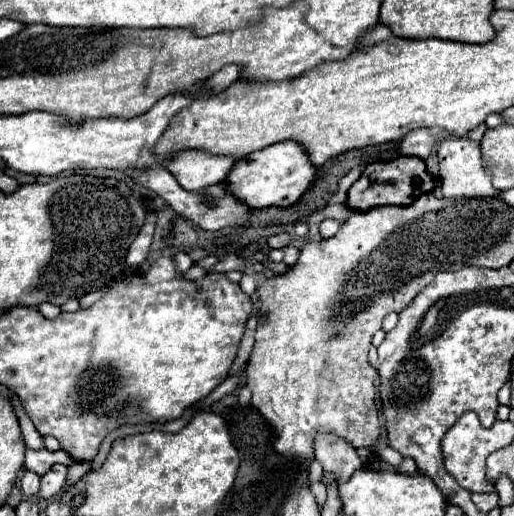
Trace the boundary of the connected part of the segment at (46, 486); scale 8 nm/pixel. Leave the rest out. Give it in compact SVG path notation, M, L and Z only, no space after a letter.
M53 464L51 470L41 480L39 496L45 500L51 500L61 492L61 488L65 488L65 484L67 484L67 466L65 464Z

